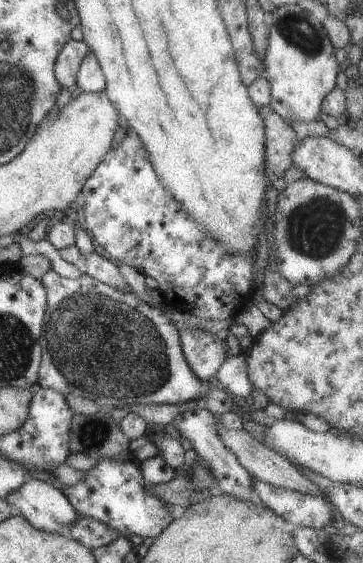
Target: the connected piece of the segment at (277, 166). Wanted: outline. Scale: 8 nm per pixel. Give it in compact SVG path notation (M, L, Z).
M271 107L257 108L257 113L263 121L265 137L265 167L263 173L269 181L283 178L285 171L291 167L291 153L297 147L299 140L288 122L281 119Z

